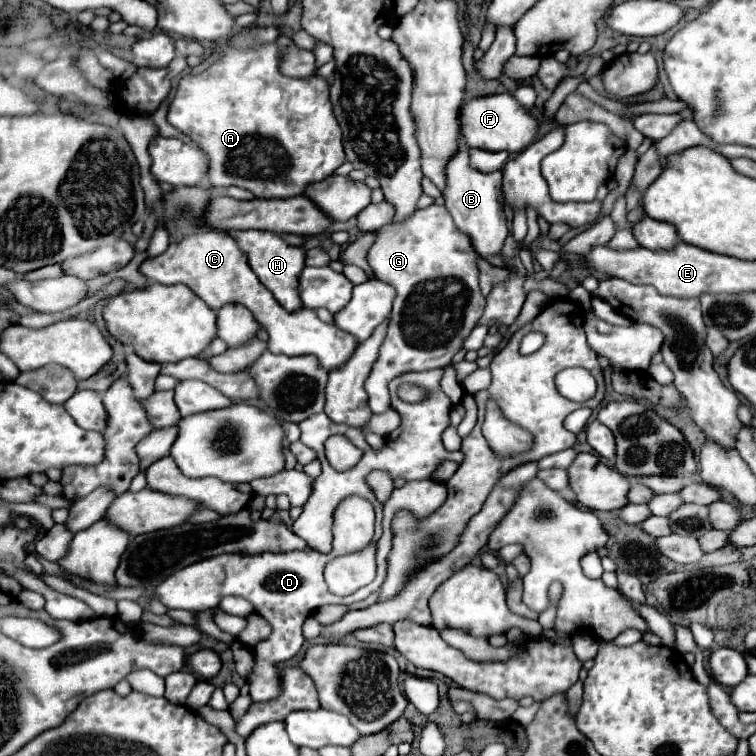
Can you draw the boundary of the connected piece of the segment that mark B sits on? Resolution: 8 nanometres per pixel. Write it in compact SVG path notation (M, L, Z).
M460 140L458 154L450 160L446 168L446 210L454 218L454 224L468 234L474 250L482 256L500 256L504 240L508 236L508 218L506 218L506 204L502 194L502 172L482 174L468 166L468 146Z

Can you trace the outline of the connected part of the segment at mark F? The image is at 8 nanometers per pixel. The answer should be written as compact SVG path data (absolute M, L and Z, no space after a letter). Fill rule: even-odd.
M492 94L492 96L478 96L462 104L462 112L458 114L460 120L460 136L470 148L492 150L492 152L518 152L528 146L534 136L538 122L524 110L512 94Z

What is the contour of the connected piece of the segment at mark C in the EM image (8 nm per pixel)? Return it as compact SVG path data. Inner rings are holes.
M198 232L180 240L170 236L168 250L160 256L148 258L140 266L140 272L150 282L186 284L196 296L200 296L214 310L218 310L226 302L246 306L254 314L258 324L266 328L268 332L266 344L268 350L274 354L316 356L318 364L322 364L326 372L332 372L336 368L342 368L358 348L358 340L354 340L354 336L342 332L334 324L324 324L322 320L318 320L314 310L302 308L298 312L286 312L270 294L270 290L266 290L264 284L260 284L260 280L248 266L246 254L238 248L238 242L228 234Z

